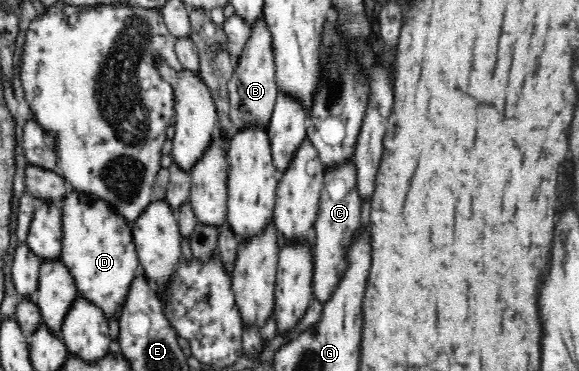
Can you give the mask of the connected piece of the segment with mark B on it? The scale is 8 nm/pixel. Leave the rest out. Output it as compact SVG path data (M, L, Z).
M264 16L251 27L251 34L236 63L232 78L228 81L230 122L237 130L246 126L268 126L278 99L278 87L274 77L274 48L272 34Z

